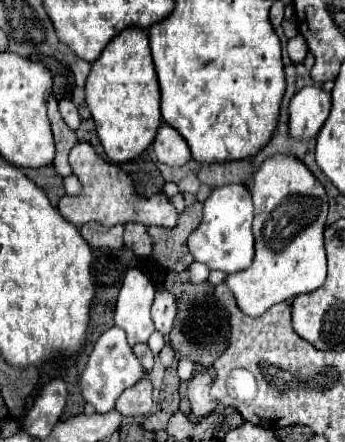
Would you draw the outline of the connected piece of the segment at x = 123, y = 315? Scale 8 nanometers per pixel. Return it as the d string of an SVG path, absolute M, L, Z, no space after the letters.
M138 268L126 272L114 308L114 324L126 332L130 346L146 342L154 332L150 318L154 292L152 282Z

